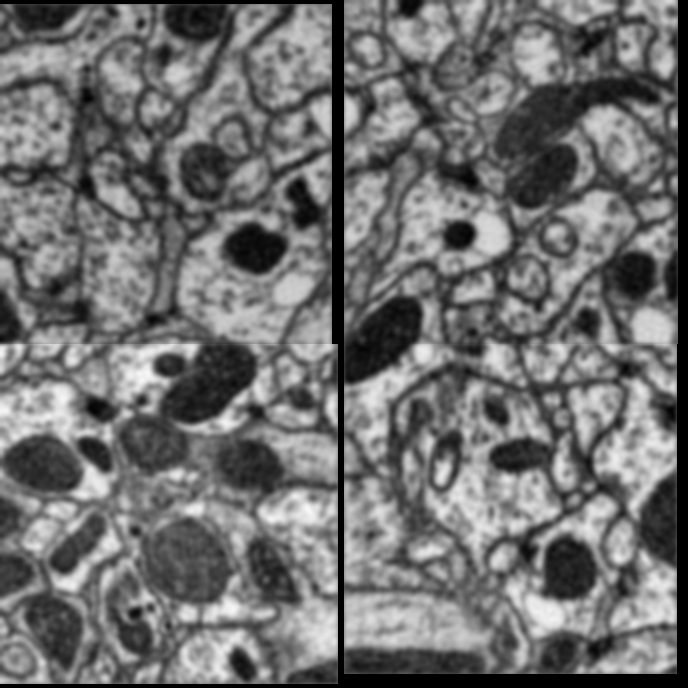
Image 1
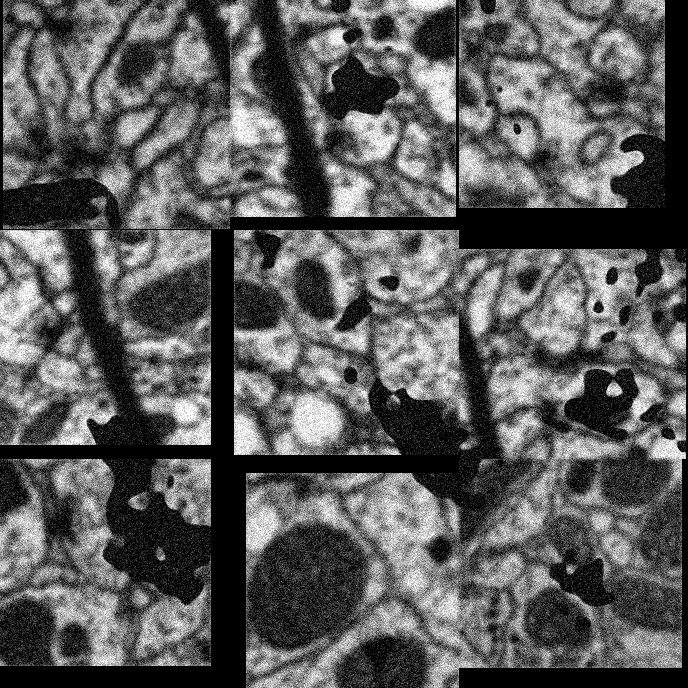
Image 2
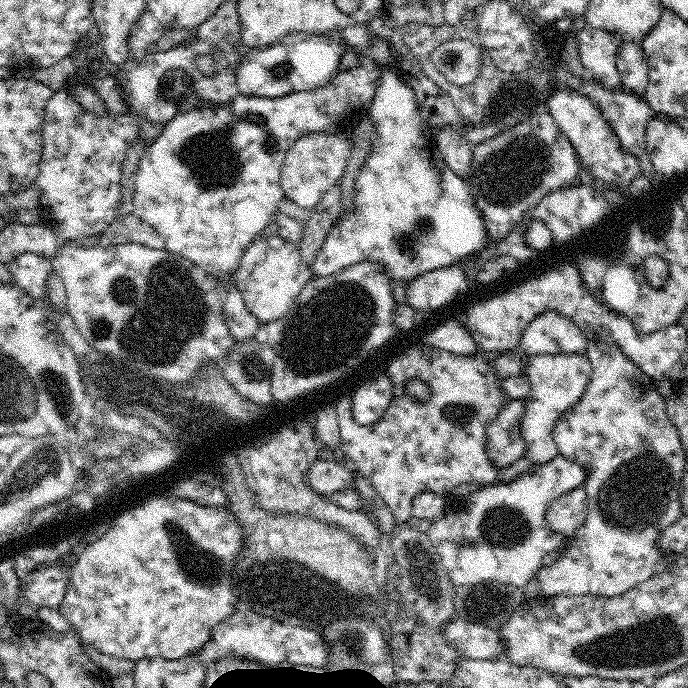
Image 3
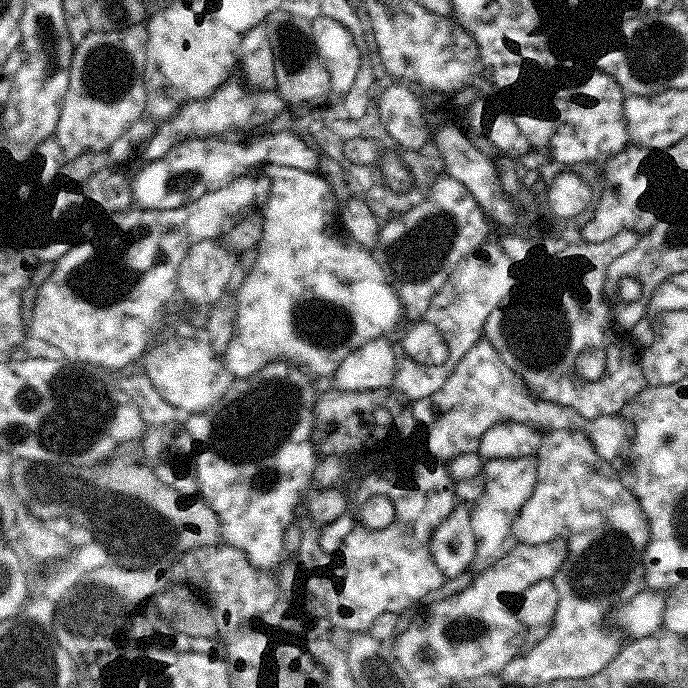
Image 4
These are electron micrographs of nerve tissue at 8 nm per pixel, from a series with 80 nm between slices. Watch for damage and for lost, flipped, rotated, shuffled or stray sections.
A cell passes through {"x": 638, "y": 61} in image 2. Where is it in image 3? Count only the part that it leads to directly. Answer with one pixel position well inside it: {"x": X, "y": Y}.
{"x": 504, "y": 446}

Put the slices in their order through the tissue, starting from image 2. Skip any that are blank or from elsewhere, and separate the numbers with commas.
2, 4, 3, 1

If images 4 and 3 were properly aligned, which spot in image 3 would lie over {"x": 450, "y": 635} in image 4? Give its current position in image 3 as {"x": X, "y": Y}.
{"x": 489, "y": 529}

